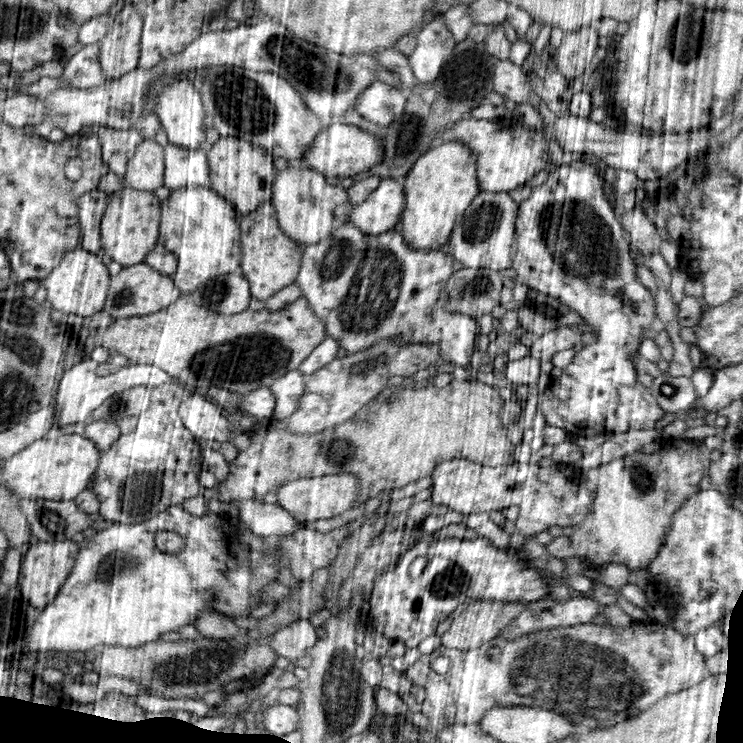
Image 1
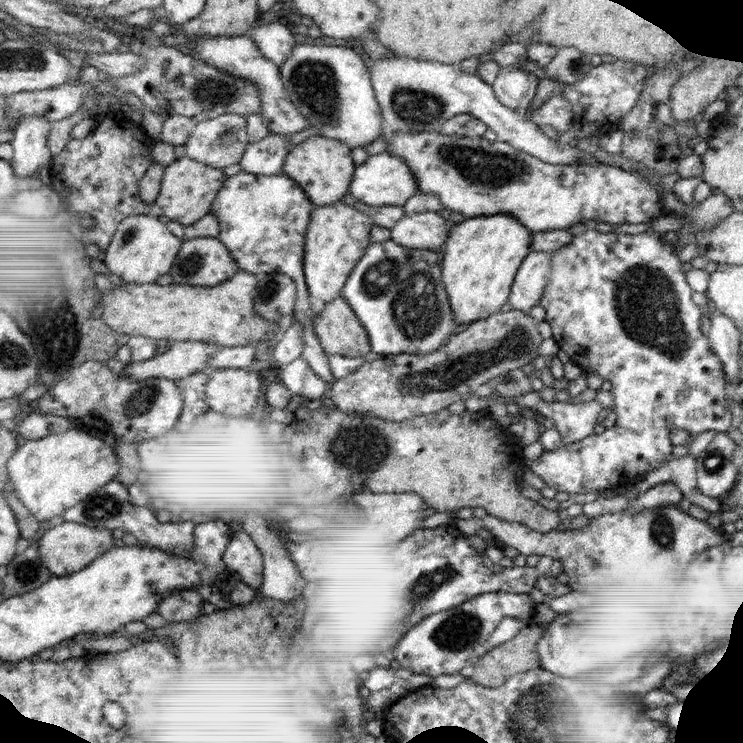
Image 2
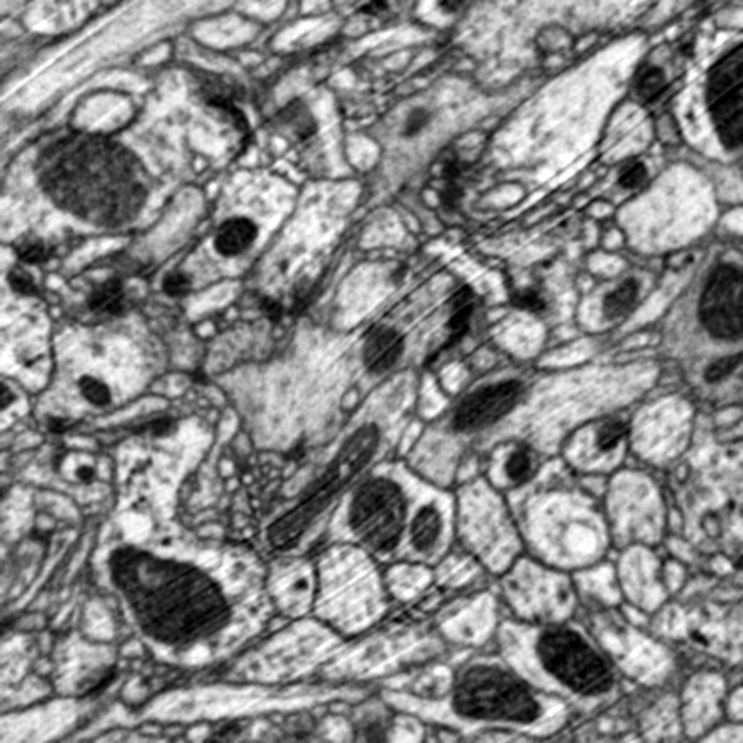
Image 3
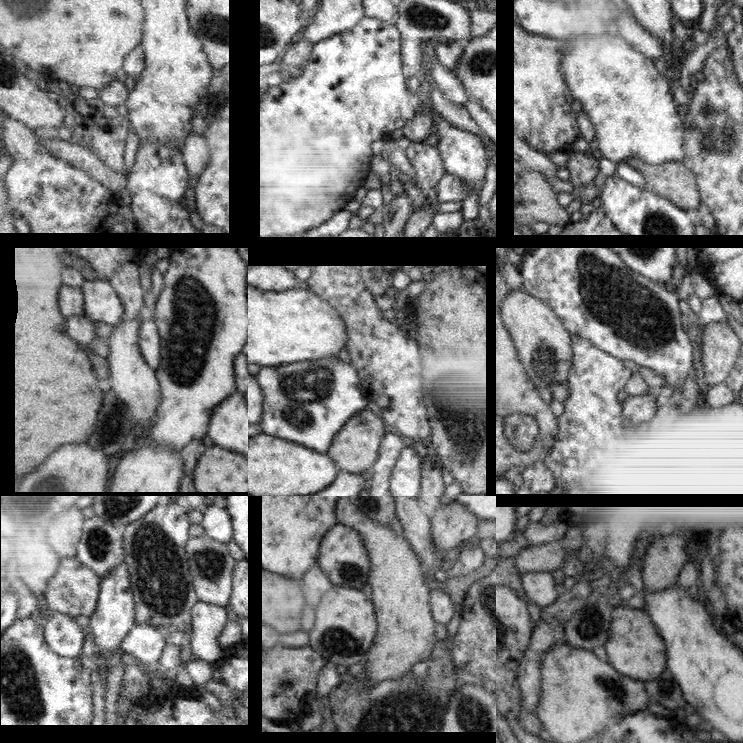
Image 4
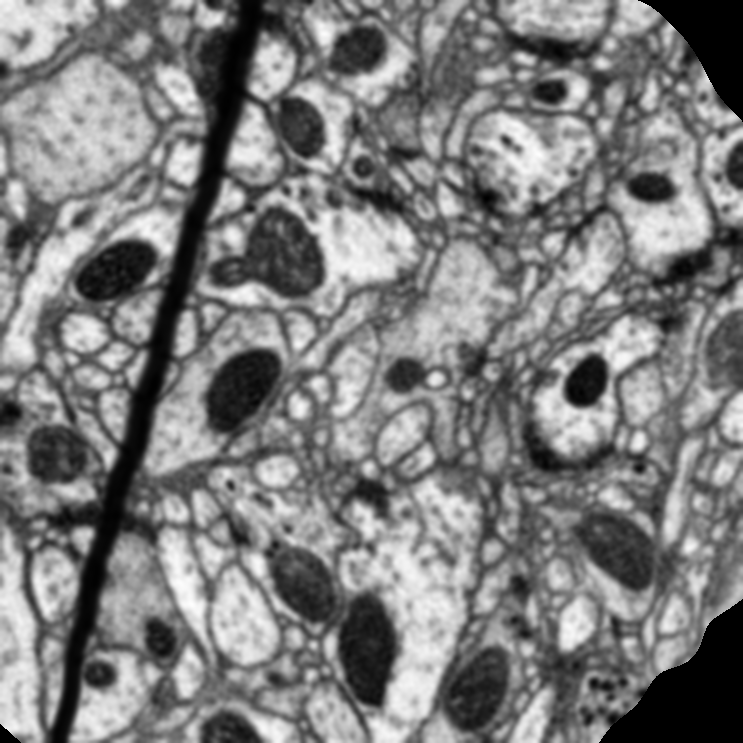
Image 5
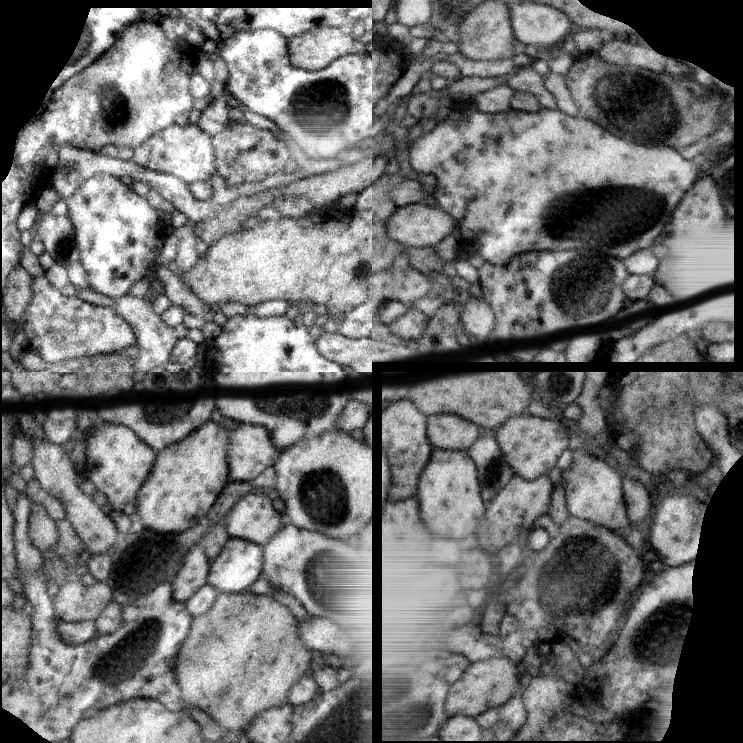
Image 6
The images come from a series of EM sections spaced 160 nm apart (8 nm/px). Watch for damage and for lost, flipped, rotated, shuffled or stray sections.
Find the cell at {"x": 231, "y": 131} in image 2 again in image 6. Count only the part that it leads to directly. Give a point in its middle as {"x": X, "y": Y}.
{"x": 474, "y": 568}

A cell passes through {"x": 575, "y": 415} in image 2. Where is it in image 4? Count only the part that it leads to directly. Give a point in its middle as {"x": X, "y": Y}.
{"x": 430, "y": 169}

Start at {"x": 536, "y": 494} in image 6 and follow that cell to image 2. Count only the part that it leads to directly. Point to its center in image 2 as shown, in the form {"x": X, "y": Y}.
{"x": 187, "y": 188}

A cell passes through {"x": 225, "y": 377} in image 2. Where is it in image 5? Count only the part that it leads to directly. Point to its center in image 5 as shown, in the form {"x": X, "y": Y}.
{"x": 278, "y": 472}

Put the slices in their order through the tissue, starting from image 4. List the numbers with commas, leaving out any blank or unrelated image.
4, 2, 3, 1, 5, 6

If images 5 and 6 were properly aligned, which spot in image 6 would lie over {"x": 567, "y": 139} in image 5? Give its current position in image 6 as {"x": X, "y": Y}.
{"x": 92, "y": 210}

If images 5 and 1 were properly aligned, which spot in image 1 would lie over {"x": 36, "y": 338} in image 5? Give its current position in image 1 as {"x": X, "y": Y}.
{"x": 155, "y": 97}

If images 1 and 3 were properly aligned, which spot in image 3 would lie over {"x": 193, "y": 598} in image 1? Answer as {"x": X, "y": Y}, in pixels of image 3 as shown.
{"x": 476, "y": 157}

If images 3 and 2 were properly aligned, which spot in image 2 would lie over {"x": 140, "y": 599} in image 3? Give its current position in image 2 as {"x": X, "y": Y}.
{"x": 680, "y": 322}

